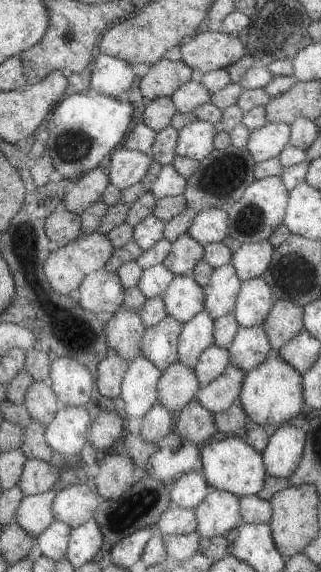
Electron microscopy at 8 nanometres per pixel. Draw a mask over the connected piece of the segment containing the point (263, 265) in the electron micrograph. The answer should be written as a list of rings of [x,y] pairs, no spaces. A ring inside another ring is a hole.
[[[267,240],[241,244],[228,262],[239,281],[247,281],[262,275],[269,265],[272,251],[273,247]]]

